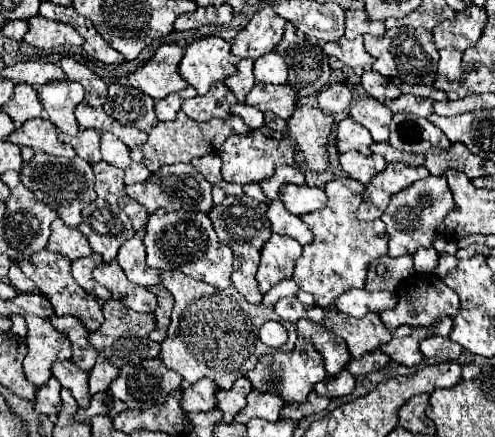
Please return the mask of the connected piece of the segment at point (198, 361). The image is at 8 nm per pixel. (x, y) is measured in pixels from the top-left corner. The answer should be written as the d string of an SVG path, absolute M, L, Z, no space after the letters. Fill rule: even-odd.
M164 271L162 273L162 285L174 295L176 303L172 309L172 323L168 327L168 337L162 343L160 359L166 367L178 371L188 383L196 383L202 377L214 379L220 389L230 389L236 379L244 377L258 361L260 355L274 353L276 349L270 349L262 345L258 331L260 327L272 319L280 321L288 329L288 343L280 351L292 351L296 343L296 325L282 321L272 307L250 305L246 299L234 289L216 289L208 283L196 281L188 275L182 275L180 271Z

